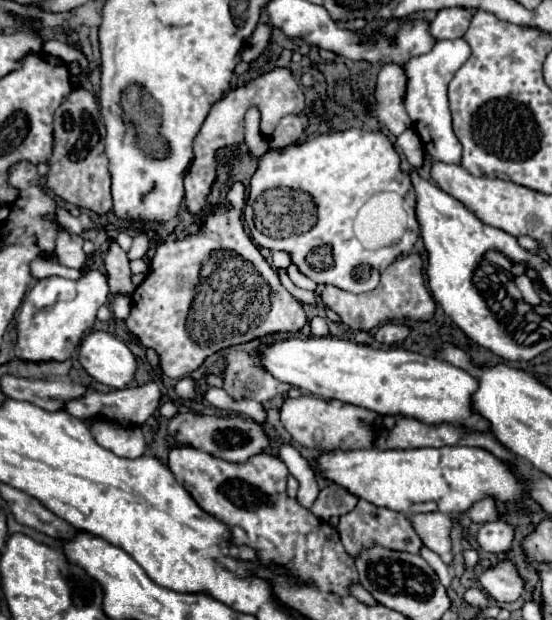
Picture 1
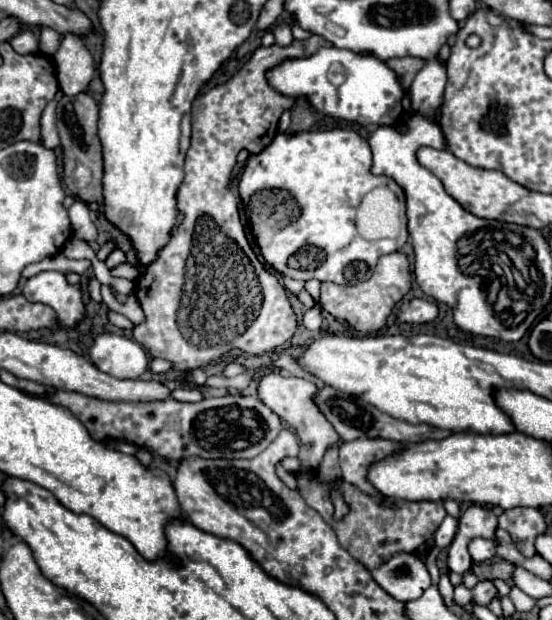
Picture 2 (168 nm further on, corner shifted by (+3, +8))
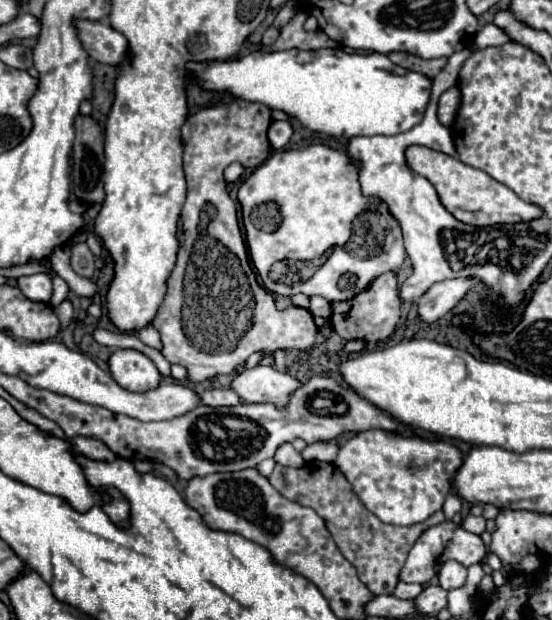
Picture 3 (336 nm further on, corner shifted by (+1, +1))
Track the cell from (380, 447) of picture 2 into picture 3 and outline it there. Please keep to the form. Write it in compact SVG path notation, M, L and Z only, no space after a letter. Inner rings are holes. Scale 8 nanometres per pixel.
M383 429L355 433L341 445L335 461L365 507L391 525L415 525L439 511L445 497L453 491L453 477L461 463L463 453L443 439L403 437Z

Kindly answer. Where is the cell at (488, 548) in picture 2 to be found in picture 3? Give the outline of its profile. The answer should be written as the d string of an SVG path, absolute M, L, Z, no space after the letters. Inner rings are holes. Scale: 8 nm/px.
M443 521L439 525L433 525L429 529L425 529L421 533L421 537L415 541L415 545L411 547L409 551L409 557L407 557L407 563L405 567L401 569L401 575L399 579L405 581L405 583L419 583L419 585L427 585L431 579L435 579L435 575L439 573L441 565L449 559L469 567L473 563L481 563L487 555L487 547L483 545L481 537L475 535L475 533L469 533L465 531L461 525L453 523L453 521Z

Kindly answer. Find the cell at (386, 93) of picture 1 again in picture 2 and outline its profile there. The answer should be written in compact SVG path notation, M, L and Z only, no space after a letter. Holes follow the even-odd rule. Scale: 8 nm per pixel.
M409 56L407 58L397 58L397 60L391 58L391 60L387 60L387 66L395 72L401 88L407 90L413 82L415 72L423 66L423 60L421 58L409 58Z

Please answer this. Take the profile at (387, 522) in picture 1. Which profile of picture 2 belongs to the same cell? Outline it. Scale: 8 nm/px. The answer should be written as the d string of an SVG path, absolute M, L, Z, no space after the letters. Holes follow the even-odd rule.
M297 476L297 480L299 480L299 488L301 488L299 492L305 498L305 502L323 516L323 520L335 530L339 544L353 558L357 558L367 570L373 570L375 566L379 566L379 562L385 562L387 558L391 558L391 554L415 552L421 544L425 544L435 534L435 530L447 516L441 502L399 500L393 504L383 504L383 502L379 502L379 498L361 492L357 486L353 486L349 482L341 482L345 502L349 504L351 510L341 520L335 520L333 518L333 504L329 502L329 498L317 496L317 488L325 488L325 486L317 484L315 478L311 478L311 476Z

